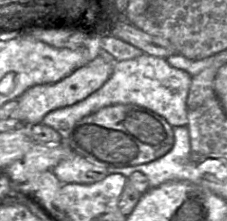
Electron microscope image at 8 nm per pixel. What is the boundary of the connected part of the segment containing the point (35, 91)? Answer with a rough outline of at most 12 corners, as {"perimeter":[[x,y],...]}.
{"perimeter":[[97,56],[56,83],[36,85],[18,99],[20,120],[46,114],[97,91],[115,61]]}

